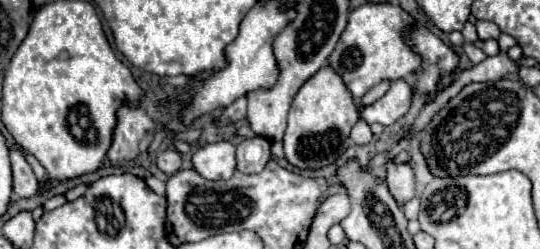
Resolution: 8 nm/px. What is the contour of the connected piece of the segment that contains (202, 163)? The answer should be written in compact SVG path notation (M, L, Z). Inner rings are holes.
M221 140L193 154L193 168L207 180L229 180L235 172L235 146Z

